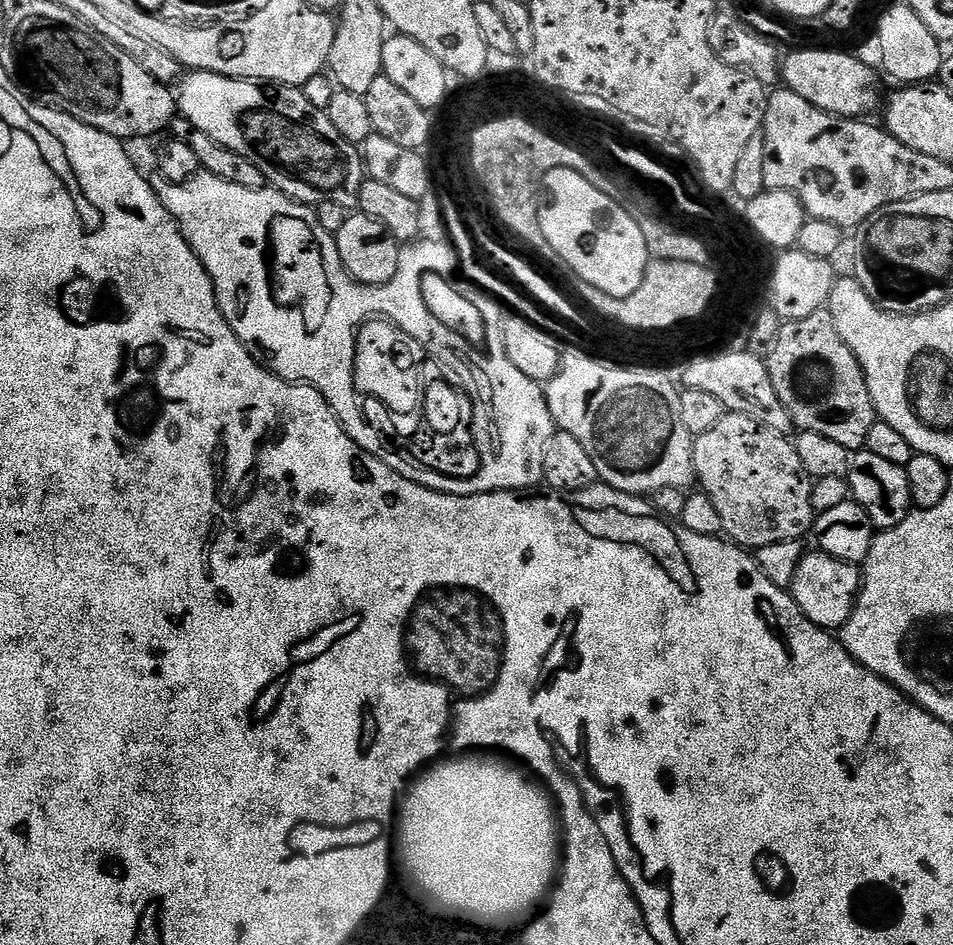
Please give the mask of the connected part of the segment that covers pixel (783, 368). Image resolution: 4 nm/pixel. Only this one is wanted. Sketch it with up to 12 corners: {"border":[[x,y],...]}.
{"border":[[831,319],[799,325],[766,370],[804,434],[864,448],[876,408]]}

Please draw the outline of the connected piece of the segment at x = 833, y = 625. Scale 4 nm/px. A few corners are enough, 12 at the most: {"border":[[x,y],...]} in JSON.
{"border":[[813,550],[790,596],[809,624],[840,630],[862,572]]}

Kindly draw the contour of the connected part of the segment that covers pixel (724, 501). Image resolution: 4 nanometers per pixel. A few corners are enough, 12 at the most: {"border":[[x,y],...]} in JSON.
{"border":[[740,418],[695,441],[695,479],[744,550],[814,528],[795,451]]}

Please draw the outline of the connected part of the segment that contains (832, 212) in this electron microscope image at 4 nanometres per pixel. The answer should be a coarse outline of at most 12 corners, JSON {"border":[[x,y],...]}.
{"border":[[768,97],[764,186],[863,229],[935,190],[872,122]]}

